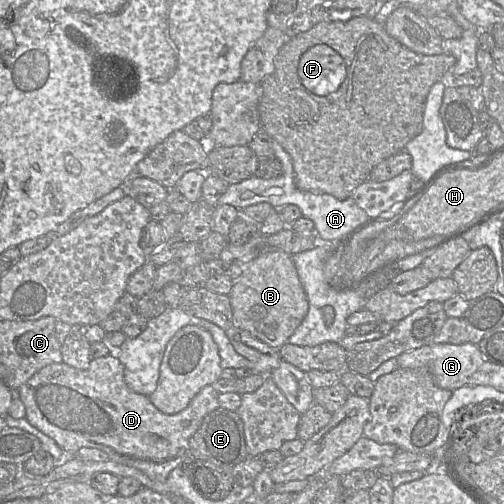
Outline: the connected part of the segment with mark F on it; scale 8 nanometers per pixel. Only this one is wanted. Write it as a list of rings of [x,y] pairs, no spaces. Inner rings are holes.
[[[373,15],[359,16],[348,21],[320,22],[310,30],[287,38],[274,59],[274,70],[260,82],[258,112],[260,128],[275,139],[292,158],[296,186],[305,191],[327,193],[338,199],[346,199],[354,190],[369,179],[373,168],[382,160],[405,150],[406,144],[423,129],[423,113],[426,98],[431,87],[440,80],[451,76],[456,58],[448,53],[422,55],[405,47],[388,35],[384,24],[377,22]]]

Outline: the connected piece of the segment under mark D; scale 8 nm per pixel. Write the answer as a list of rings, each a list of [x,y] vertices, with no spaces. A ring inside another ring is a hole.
[[[111,354],[108,356],[92,359],[88,370],[79,370],[73,368],[65,363],[53,363],[45,366],[37,373],[35,373],[25,384],[17,390],[19,399],[25,406],[26,416],[25,419],[35,428],[52,438],[57,445],[66,452],[77,453],[81,448],[96,448],[105,452],[109,459],[117,463],[136,468],[143,472],[153,481],[165,482],[173,469],[182,465],[187,460],[192,458],[189,449],[189,439],[201,426],[204,418],[219,408],[218,396],[219,393],[213,388],[212,385],[205,386],[189,403],[189,405],[181,412],[173,415],[166,415],[160,412],[145,395],[137,394],[129,389],[124,380],[124,367],[120,360]]]

